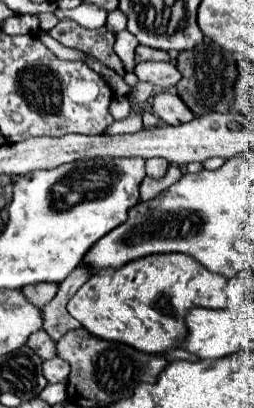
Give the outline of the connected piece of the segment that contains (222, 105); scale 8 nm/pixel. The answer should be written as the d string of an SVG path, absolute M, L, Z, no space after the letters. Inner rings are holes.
M202 43L190 51L182 51L178 55L176 67L182 73L182 79L176 85L178 97L188 105L194 115L206 115L212 111L226 113L230 109L234 79L238 79L238 63L230 51L224 51L214 43Z

